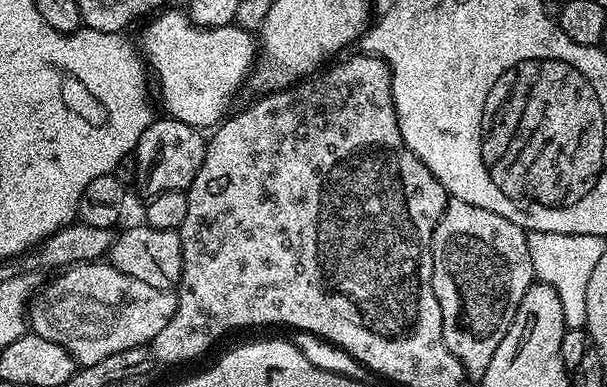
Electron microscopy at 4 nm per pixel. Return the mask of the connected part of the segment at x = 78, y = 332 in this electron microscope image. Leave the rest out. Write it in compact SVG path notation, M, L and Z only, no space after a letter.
M104 259L73 265L60 274L32 298L26 321L31 332L66 347L77 366L99 363L114 351L147 346L176 310L176 297L169 290L124 275Z

